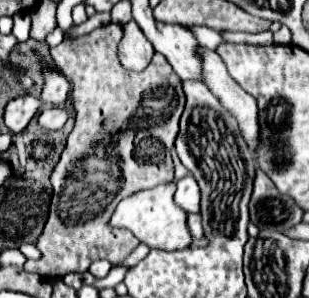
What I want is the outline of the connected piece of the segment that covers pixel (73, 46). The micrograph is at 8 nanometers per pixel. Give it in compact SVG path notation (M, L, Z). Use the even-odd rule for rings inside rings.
M109 23L85 37L65 39L61 45L51 49L55 67L71 83L75 127L67 137L65 151L51 173L53 195L49 217L35 243L41 257L25 263L25 271L39 273L45 279L63 277L71 271L87 271L95 259L107 259L113 265L121 265L139 241L127 229L113 229L107 225L113 209L123 197L135 193L137 189L149 189L161 181L173 181L171 151L179 133L179 117L185 107L181 79L159 53L153 55L151 63L143 71L125 73L117 55L119 39L121 27ZM109 139L113 143L113 157L107 159L109 167L105 167L93 151L101 149L103 141ZM153 141L155 151L149 149L153 147ZM117 143L123 145L117 149ZM137 143L141 143L141 149L137 149ZM85 161L97 161L93 169L101 169L101 173L109 173L109 177L89 177Z

